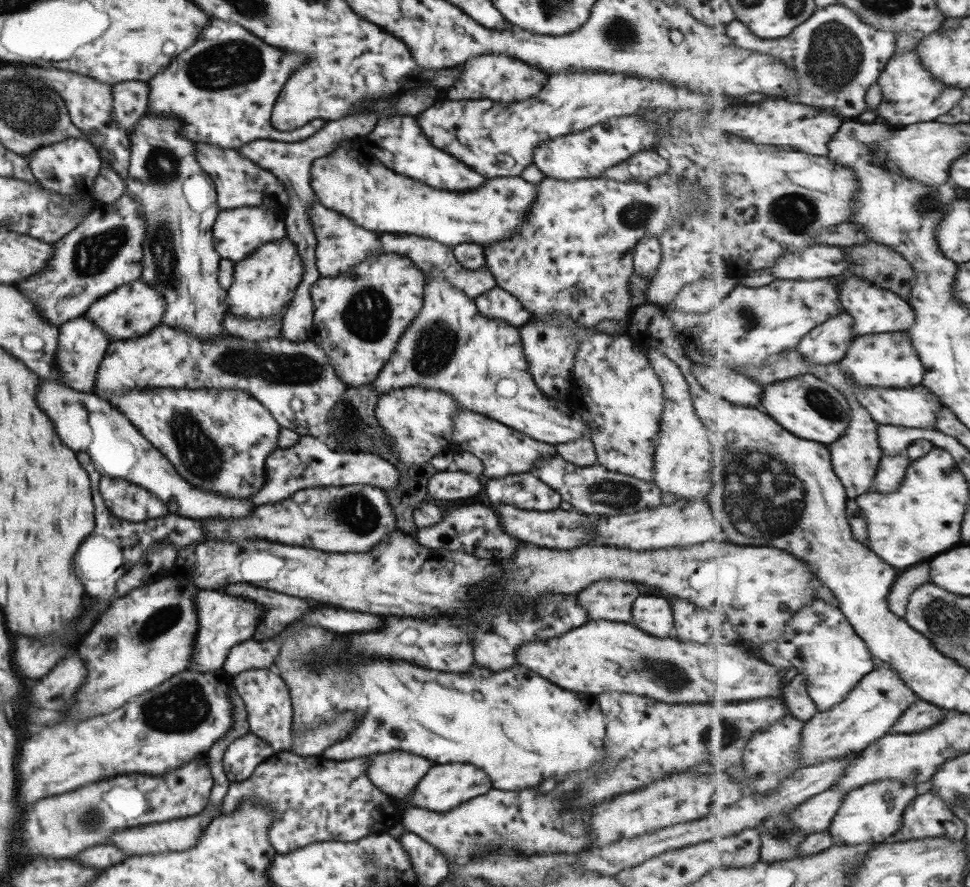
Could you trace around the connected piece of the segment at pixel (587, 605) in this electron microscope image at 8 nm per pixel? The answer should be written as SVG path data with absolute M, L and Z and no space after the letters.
M599 580L576 594L578 605L586 610L587 620L625 622L631 620L631 604L639 596L637 586L621 580Z

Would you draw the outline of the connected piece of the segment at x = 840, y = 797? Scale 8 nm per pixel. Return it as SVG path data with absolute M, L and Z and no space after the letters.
M831 788L800 804L791 812L790 817L805 834L823 832L832 825L844 800L845 794Z

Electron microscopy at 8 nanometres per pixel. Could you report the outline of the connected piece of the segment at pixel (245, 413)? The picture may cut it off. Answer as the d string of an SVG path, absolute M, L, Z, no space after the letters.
M136 388L119 396L111 394L107 402L131 424L174 466L177 474L199 490L219 496L251 500L264 485L264 462L278 448L280 426L269 411L244 390L223 388Z

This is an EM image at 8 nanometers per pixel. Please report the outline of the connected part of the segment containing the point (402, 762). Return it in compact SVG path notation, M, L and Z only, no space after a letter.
M393 750L387 754L373 754L366 757L367 779L373 786L385 794L405 798L419 782L419 778L431 768L433 762L407 754L401 750Z

